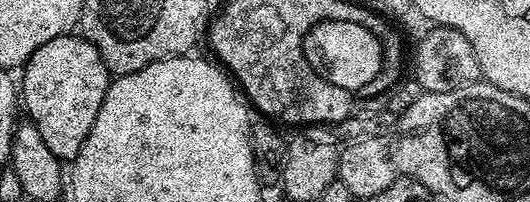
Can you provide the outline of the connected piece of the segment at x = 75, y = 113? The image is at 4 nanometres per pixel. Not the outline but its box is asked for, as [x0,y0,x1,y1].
[21,33,109,160]

